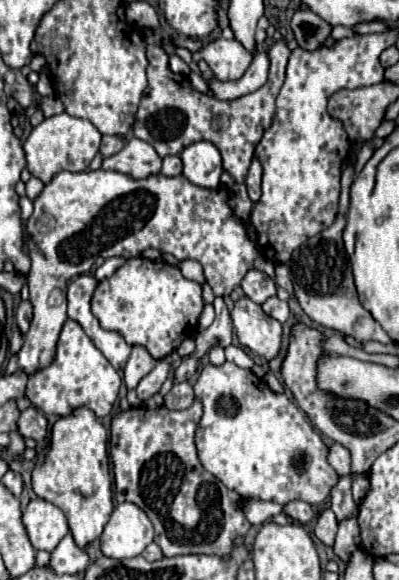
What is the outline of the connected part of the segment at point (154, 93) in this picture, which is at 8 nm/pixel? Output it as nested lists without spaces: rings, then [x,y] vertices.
[[[284,40],[276,42],[268,50],[270,58],[270,68],[268,68],[268,80],[262,88],[240,96],[236,100],[214,100],[210,94],[200,94],[192,90],[188,78],[184,74],[174,74],[168,68],[168,54],[158,48],[158,46],[148,46],[148,88],[142,94],[140,108],[136,112],[134,120],[134,136],[152,144],[154,150],[164,158],[170,154],[180,154],[184,146],[190,146],[192,142],[208,140],[212,142],[224,162],[224,170],[236,180],[244,182],[250,160],[254,156],[254,148],[260,142],[262,134],[272,126],[274,114],[276,114],[276,98],[274,98],[274,88],[276,94],[282,88],[284,80],[284,70],[286,70],[286,60],[290,56],[290,50]]]

